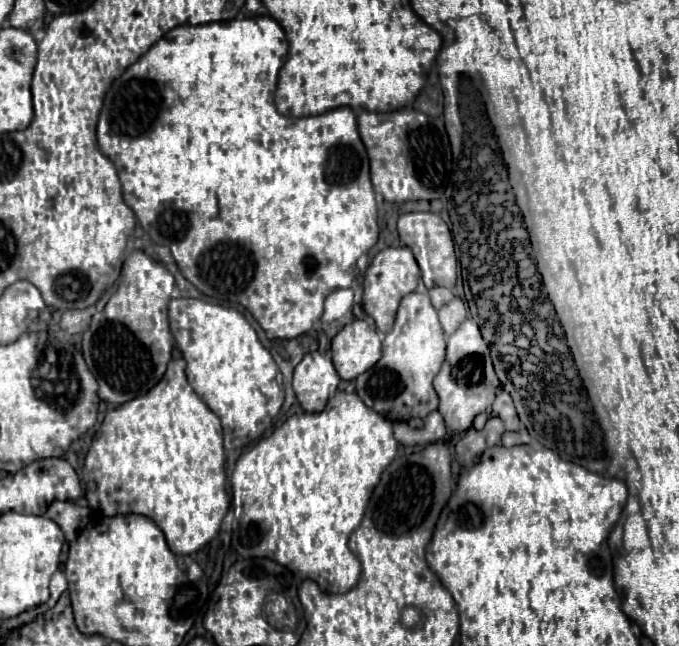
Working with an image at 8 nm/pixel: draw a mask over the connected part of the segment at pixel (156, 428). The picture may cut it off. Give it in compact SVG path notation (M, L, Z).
M171 360L165 376L145 394L133 398L105 414L101 428L85 456L83 488L89 506L105 516L143 514L151 518L165 534L173 554L188 556L201 550L219 534L221 520L229 510L225 492L225 450L219 418L195 394L185 378L185 360Z

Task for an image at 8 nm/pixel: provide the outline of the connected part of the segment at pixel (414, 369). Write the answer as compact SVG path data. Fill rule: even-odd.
M411 292L401 300L395 326L383 340L381 360L373 368L369 368L367 372L355 378L357 394L371 410L383 414L391 422L407 422L409 418L425 418L429 412L437 410L439 406L439 398L433 388L433 378L437 376L443 360L445 360L445 336L437 318L437 310L431 306L429 294Z

